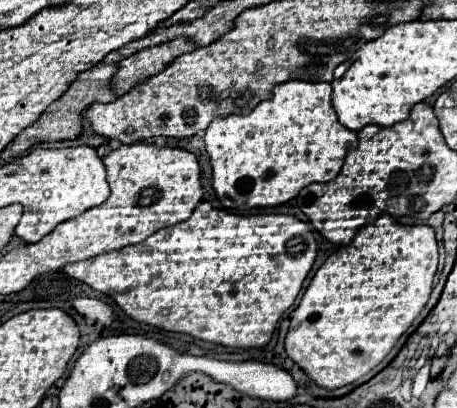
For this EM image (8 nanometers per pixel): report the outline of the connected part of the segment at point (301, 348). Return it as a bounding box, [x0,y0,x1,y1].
[286,215,438,389]

